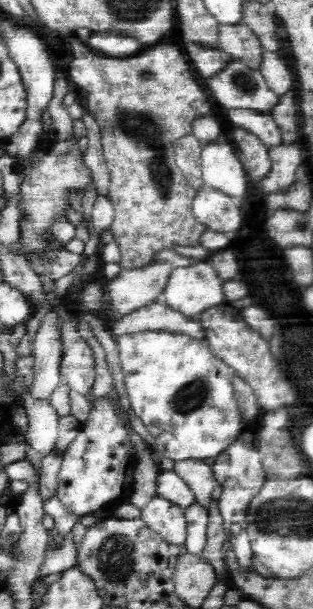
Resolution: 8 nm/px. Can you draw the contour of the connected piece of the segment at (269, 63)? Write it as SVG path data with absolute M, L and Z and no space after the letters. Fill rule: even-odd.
M264 50L259 71L264 75L267 85L277 97L293 89L293 73L277 52Z

